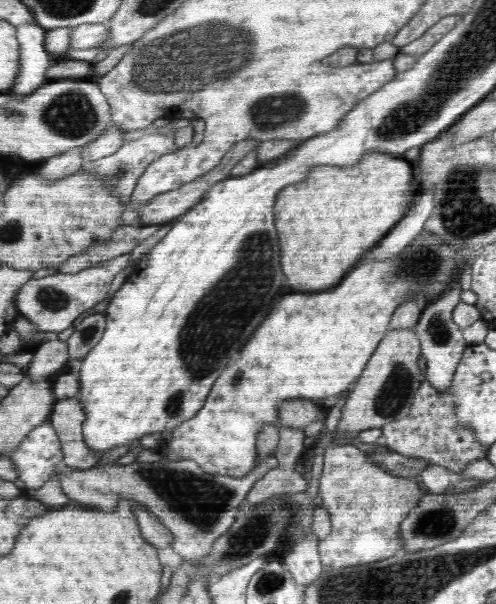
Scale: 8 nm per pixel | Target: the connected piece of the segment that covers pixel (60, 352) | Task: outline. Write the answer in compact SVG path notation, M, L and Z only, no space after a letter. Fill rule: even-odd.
M44 341L33 348L33 359L22 372L32 380L40 380L54 376L69 361L67 341Z

